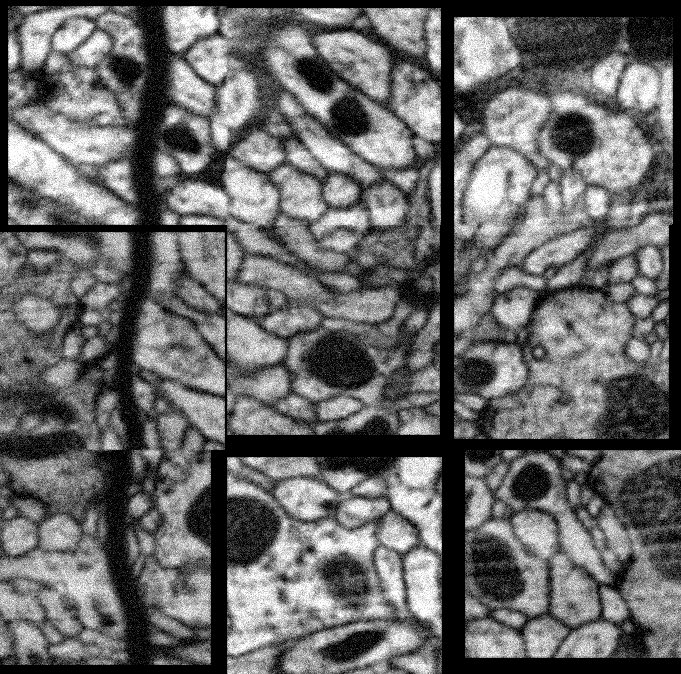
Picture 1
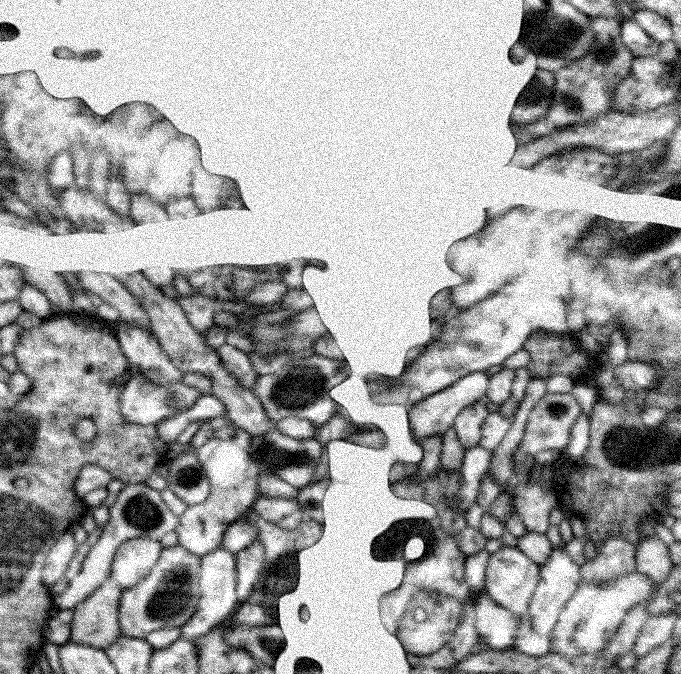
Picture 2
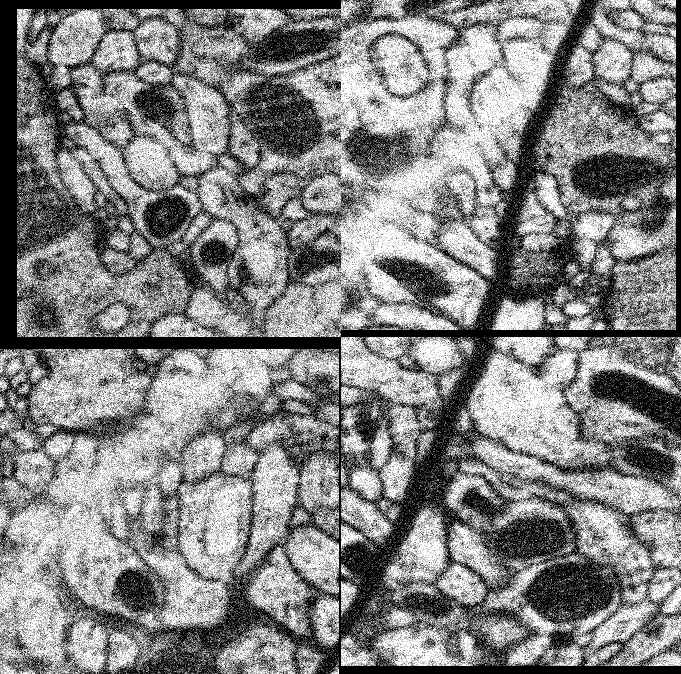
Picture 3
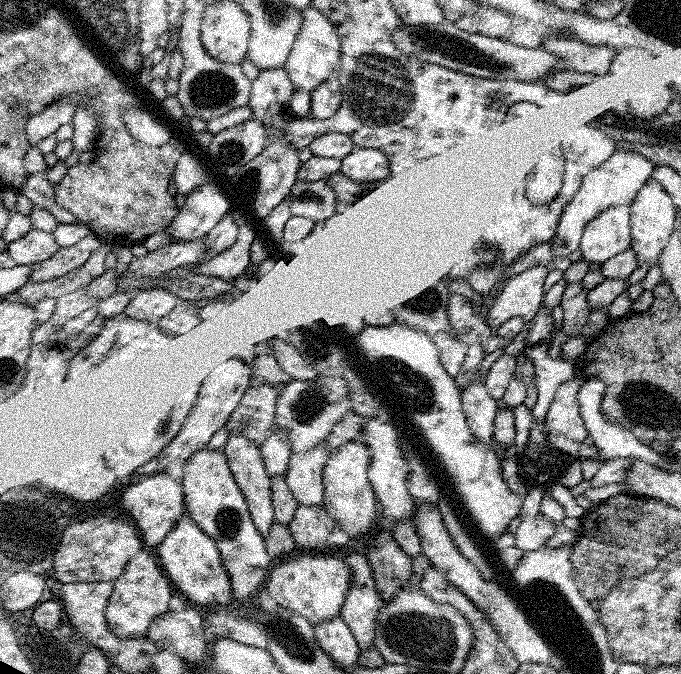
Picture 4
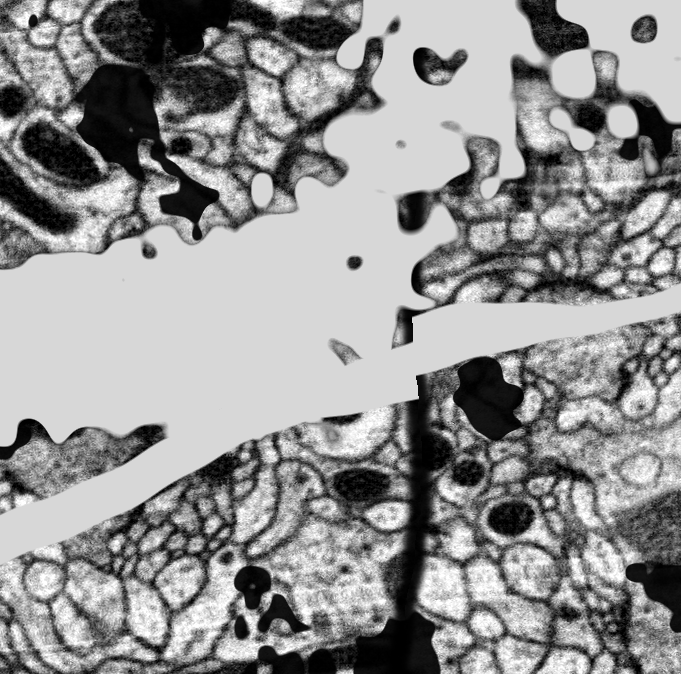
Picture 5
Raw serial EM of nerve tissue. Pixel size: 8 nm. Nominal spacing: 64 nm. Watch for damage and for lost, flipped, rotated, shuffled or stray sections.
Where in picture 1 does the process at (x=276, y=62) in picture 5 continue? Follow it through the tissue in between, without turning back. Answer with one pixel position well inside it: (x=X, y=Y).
(x=217, y=58)

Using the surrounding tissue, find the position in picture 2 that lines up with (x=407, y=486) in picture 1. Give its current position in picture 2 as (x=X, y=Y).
(x=237, y=487)

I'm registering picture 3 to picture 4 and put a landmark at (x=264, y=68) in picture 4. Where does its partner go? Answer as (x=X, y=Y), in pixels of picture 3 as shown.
(x=197, y=172)

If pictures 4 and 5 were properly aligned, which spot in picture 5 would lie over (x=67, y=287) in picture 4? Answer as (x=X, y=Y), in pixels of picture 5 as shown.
(x=583, y=224)

